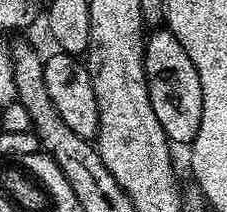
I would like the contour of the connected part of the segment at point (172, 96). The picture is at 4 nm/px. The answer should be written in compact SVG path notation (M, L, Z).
M154 29L144 39L144 73L148 85L148 97L156 113L156 121L164 129L171 144L189 145L200 129L200 117L204 113L204 93L200 89L200 73L192 65L192 57L184 53L184 45L168 29Z

